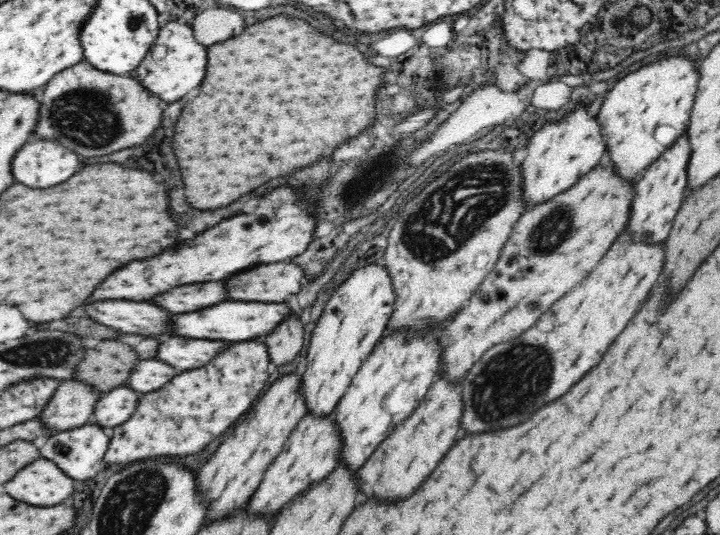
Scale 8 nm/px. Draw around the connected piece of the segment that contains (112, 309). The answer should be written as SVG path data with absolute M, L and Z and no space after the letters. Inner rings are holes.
M100 300L86 304L84 312L94 322L110 326L120 332L154 336L154 334L164 334L168 328L168 312L144 302Z

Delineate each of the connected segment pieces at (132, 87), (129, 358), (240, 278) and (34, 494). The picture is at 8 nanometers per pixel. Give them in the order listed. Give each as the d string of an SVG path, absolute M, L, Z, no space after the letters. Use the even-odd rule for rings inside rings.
M85 58L78 64L65 68L54 75L40 90L37 96L39 102L39 119L36 123L34 134L38 134L42 140L56 140L62 146L74 150L80 156L92 158L92 156L104 156L118 152L122 148L130 148L132 144L142 144L148 136L152 136L154 128L160 124L160 116L164 112L162 100L144 88L140 80L133 73L118 76L103 70L96 70Z
M102 340L96 348L88 350L72 379L86 382L100 392L124 384L140 360L134 349L122 340Z
M289 261L264 264L226 280L228 300L232 302L284 302L304 284L303 270Z
M40 458L4 484L4 492L14 500L34 506L54 506L64 502L74 490L74 480L62 476L62 470L46 458Z

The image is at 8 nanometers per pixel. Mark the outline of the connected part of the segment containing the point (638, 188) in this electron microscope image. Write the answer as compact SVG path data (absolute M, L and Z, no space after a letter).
M684 131L669 149L666 149L644 172L644 176L633 186L634 198L630 204L630 218L626 224L626 233L634 241L658 244L664 242L672 230L674 218L682 206L686 192L686 168L690 160L690 139Z

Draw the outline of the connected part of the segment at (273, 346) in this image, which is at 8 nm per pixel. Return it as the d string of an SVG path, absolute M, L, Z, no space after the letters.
M292 312L276 326L274 332L266 335L265 342L270 360L276 367L292 362L301 352L303 340L303 325L299 316Z

